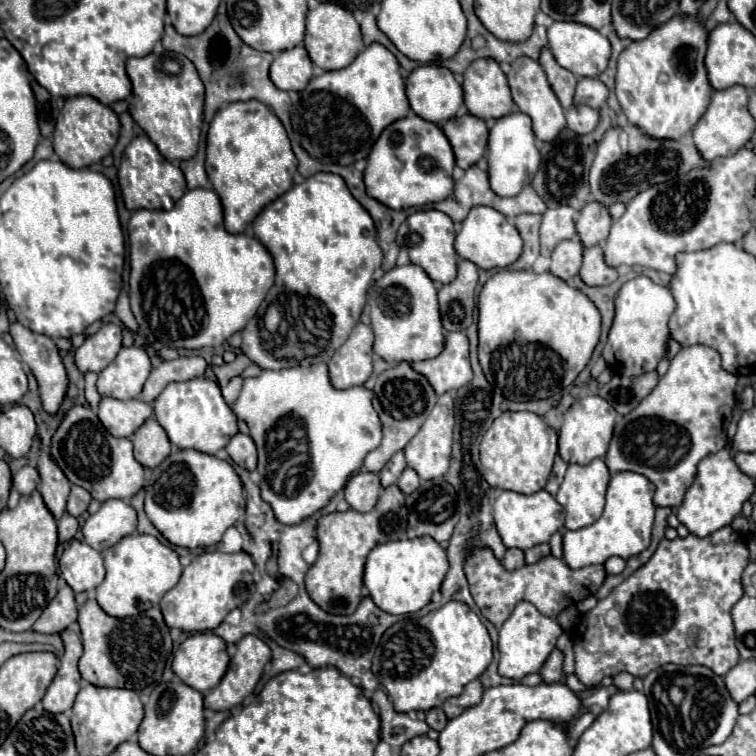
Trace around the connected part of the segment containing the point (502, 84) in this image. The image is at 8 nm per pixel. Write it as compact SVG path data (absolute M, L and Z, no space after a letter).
M477 59L463 73L465 105L479 119L499 119L513 111L507 77L493 59Z

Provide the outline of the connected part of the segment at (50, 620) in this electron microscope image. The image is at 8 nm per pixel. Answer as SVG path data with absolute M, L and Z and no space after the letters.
M63 583L55 599L45 607L43 615L33 623L31 629L43 635L61 633L75 621L75 617L77 617L77 605L73 599L73 589Z

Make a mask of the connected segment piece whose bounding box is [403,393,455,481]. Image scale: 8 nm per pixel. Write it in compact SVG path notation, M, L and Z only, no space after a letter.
M449 393L441 395L437 399L437 405L433 407L433 411L426 417L423 427L419 429L419 433L407 443L405 451L405 459L407 465L411 469L417 471L417 475L427 481L427 479L435 479L435 477L443 477L449 469L449 459L451 459L451 435L453 435L453 425L455 425L455 417L453 417L453 399Z

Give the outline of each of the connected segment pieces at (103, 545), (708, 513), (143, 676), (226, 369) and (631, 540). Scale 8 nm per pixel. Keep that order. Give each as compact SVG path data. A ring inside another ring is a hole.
M107 499L101 509L91 515L81 527L85 543L97 551L113 547L123 537L131 535L137 527L135 509L121 499Z
M727 445L721 451L707 455L697 465L695 481L687 489L685 499L677 511L677 517L693 535L707 537L709 533L729 525L741 513L743 503L753 495L753 491L755 491L755 479L739 471L739 467L731 457L730 446Z
M89 599L85 605L79 607L77 623L81 627L85 649L83 657L79 659L79 673L87 683L97 687L125 687L131 691L141 691L149 683L161 679L173 645L169 637L169 627L165 625L159 607L151 607L149 611L135 617L117 619L107 615L95 599Z
M241 353L241 355L237 355L237 359L235 359L233 363L223 363L221 367L215 367L213 371L215 371L215 377L217 377L219 385L223 387L223 385L227 385L227 383L229 383L229 379L231 379L231 377L241 375L241 373L243 373L243 369L245 369L245 367L249 367L249 365L251 365L249 357L245 357L245 355Z
M631 471L615 473L607 487L607 503L603 515L593 523L577 531L563 533L563 561L569 569L581 569L587 565L603 565L609 557L629 559L639 555L649 547L651 529L655 519L655 505L653 505L655 485Z

